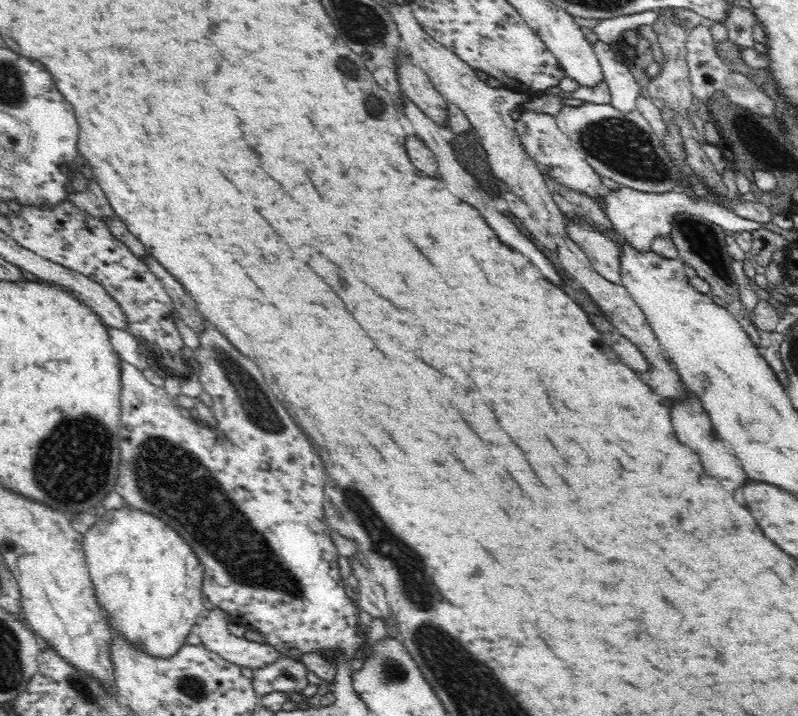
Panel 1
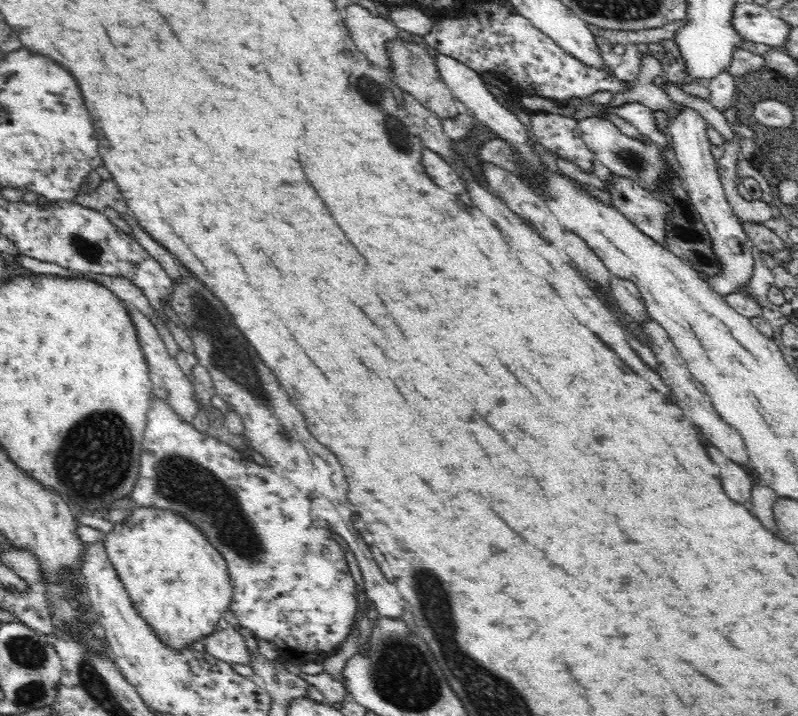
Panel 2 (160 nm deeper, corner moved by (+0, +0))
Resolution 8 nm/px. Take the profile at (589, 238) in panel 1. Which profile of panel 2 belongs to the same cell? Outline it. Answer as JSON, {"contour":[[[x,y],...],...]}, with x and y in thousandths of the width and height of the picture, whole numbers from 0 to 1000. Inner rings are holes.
{"contour":[[[766,385],[763,399],[778,433],[784,436],[793,450],[806,457],[820,448],[811,434],[802,405],[792,394]]]}

